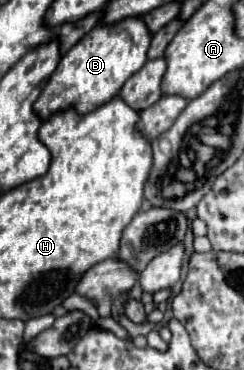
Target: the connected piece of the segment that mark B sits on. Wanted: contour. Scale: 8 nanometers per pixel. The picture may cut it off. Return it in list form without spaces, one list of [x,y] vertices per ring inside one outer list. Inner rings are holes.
[[[127,17],[111,25],[97,25],[97,29],[91,29],[73,49],[65,53],[57,73],[53,73],[49,85],[45,85],[37,99],[37,113],[45,119],[69,107],[75,107],[77,113],[91,113],[105,101],[111,101],[125,81],[145,65],[151,39],[153,35],[141,17]]]

